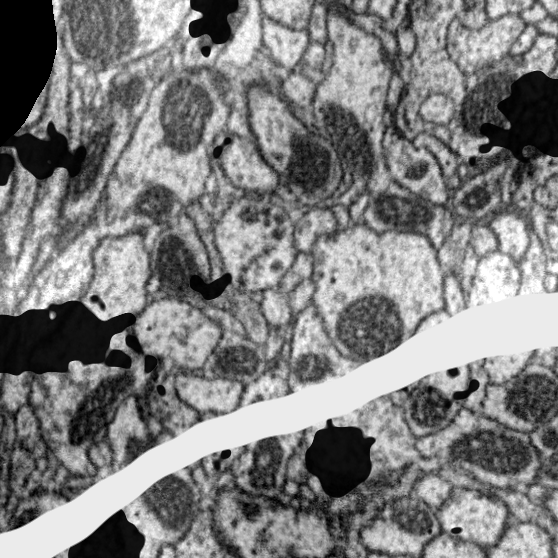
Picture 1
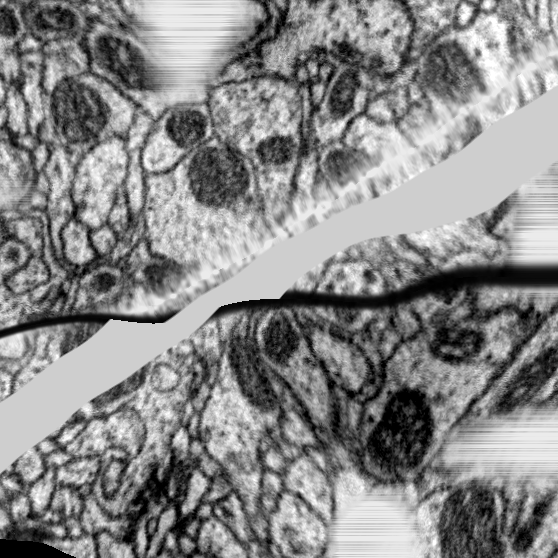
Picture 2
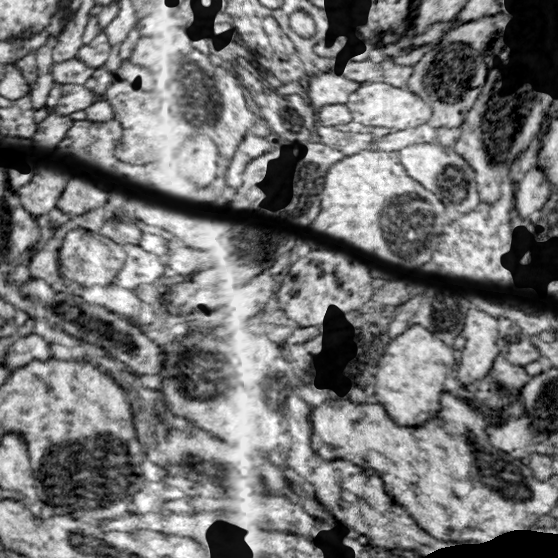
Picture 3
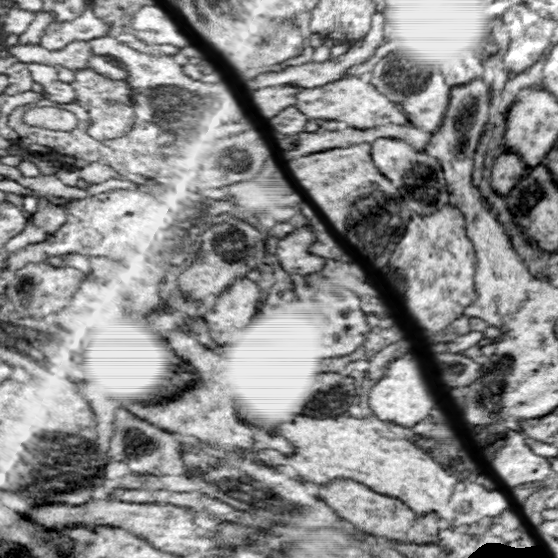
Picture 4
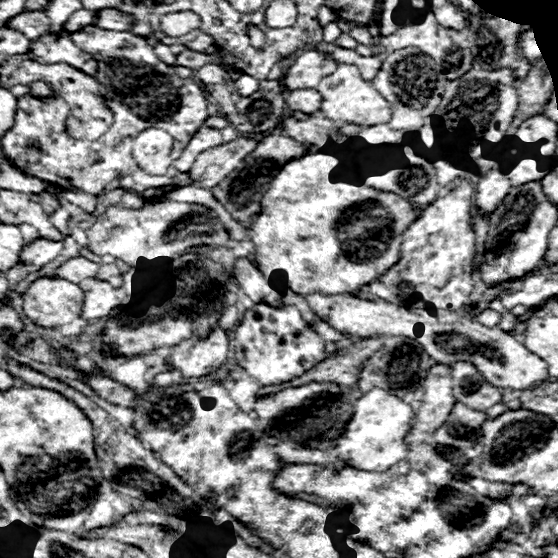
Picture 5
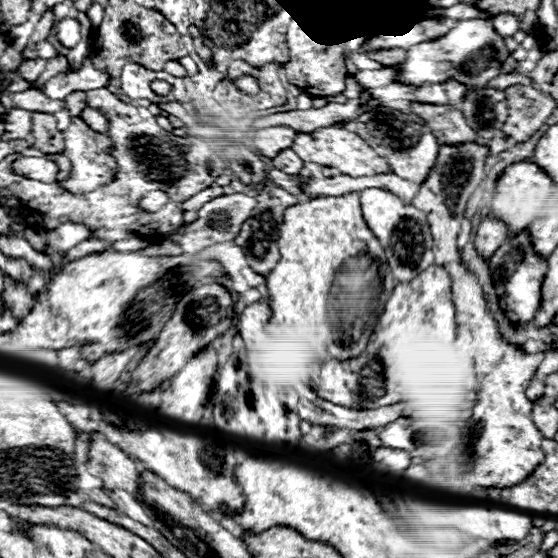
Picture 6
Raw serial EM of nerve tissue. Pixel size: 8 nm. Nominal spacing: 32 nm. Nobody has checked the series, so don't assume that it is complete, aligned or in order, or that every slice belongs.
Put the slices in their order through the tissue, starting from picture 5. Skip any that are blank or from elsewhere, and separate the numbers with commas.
5, 3, 1, 2, 6, 4

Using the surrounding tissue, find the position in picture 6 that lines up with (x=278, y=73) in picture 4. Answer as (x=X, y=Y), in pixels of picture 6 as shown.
(x=269, y=117)

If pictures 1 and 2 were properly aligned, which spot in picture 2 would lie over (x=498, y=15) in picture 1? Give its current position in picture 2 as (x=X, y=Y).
(x=88, y=460)

